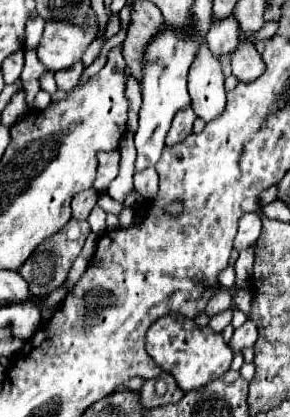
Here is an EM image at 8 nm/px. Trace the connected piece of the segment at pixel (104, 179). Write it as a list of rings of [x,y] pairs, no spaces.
[[[109,151],[109,153],[101,153],[99,155],[99,169],[97,169],[97,179],[95,185],[97,191],[107,191],[107,185],[117,177],[119,171],[119,151]]]

